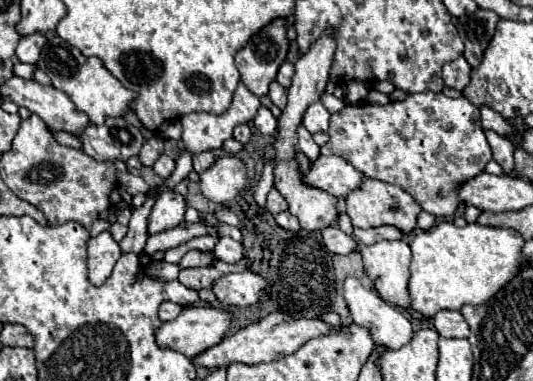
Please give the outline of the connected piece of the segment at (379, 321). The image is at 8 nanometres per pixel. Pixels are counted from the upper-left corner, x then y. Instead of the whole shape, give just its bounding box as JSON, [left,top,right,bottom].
[344,277,414,349]

